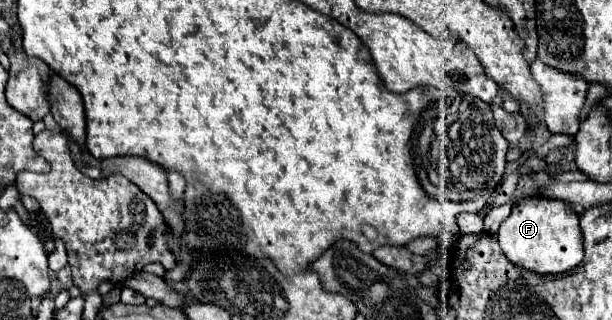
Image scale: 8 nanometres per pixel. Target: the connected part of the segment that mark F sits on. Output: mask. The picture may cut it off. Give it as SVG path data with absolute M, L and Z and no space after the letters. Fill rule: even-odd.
M525 196L513 206L511 216L501 222L497 232L503 254L517 266L533 270L537 274L561 274L583 260L583 234L579 228L579 216L569 204L561 200Z

